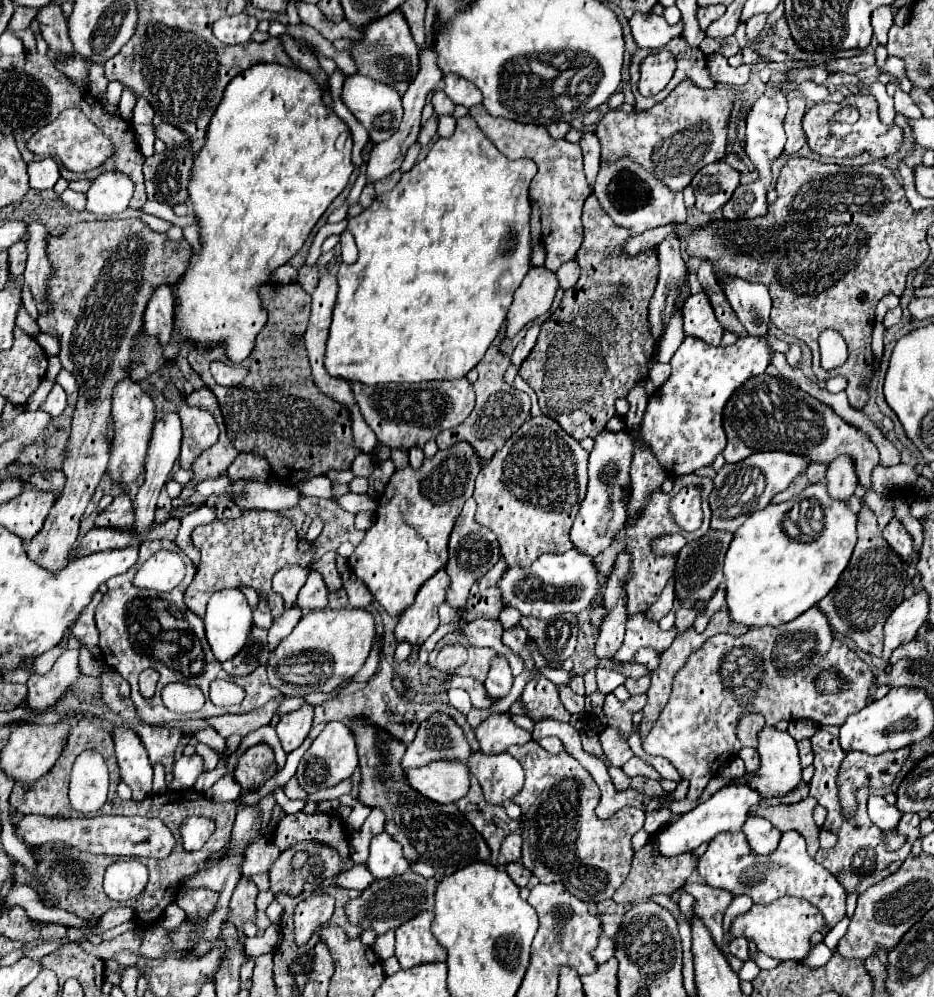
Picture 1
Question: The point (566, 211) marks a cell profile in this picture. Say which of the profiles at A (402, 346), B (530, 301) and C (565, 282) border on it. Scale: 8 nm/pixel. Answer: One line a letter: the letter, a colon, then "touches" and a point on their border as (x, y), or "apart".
A: touches (506, 155)
B: touches (549, 269)
C: touches (564, 262)

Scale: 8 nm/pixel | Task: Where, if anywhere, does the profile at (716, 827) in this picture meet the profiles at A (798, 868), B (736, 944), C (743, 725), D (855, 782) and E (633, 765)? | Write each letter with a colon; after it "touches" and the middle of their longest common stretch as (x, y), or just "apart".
A: touches (721, 833)
B: apart
C: apart
D: apart
E: apart

